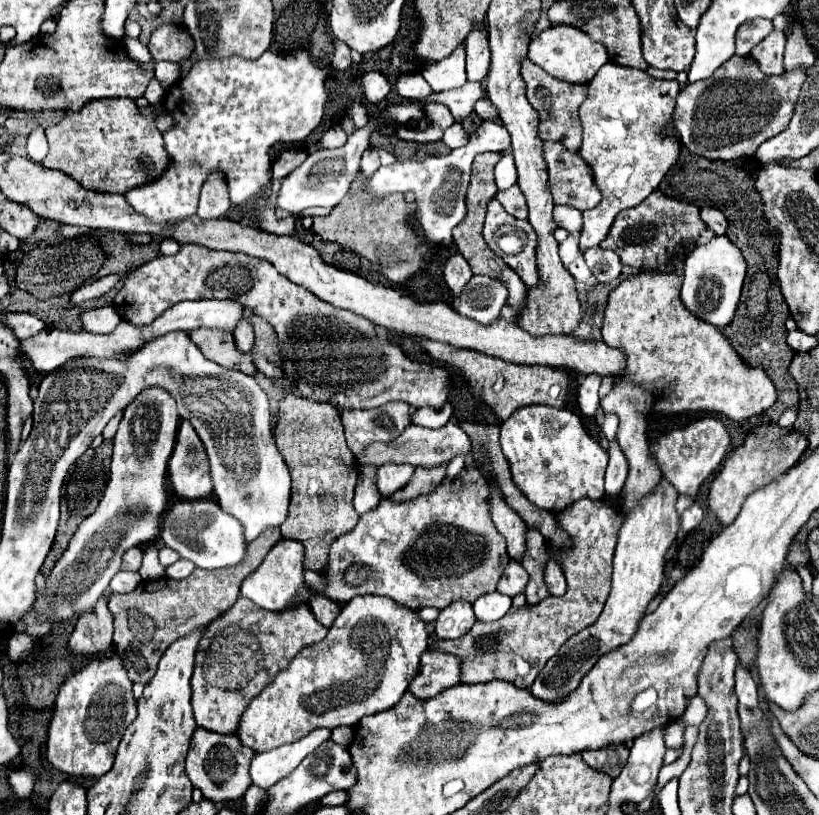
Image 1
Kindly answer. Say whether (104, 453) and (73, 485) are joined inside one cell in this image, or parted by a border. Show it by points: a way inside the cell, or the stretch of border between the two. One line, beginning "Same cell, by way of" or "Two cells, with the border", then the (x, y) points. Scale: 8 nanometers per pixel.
Same cell, by way of (90, 471)

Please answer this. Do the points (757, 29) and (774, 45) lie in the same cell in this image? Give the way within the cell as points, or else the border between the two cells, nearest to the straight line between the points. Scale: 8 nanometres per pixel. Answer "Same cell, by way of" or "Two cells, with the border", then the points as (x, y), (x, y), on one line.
Two cells, with the border (750, 55), (750, 52), (754, 49), (754, 46), (757, 46), (758, 42), (764, 40), (764, 38), (766, 38), (766, 36), (770, 34), (773, 28)

